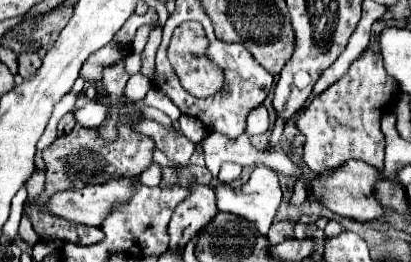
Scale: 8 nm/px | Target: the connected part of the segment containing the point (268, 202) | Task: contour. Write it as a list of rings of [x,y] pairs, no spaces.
[[[256,167],[248,183],[244,183],[240,189],[218,185],[216,199],[220,211],[234,213],[238,217],[244,217],[246,221],[256,223],[258,231],[266,235],[270,221],[274,219],[282,203],[282,189],[274,171],[266,167]]]

